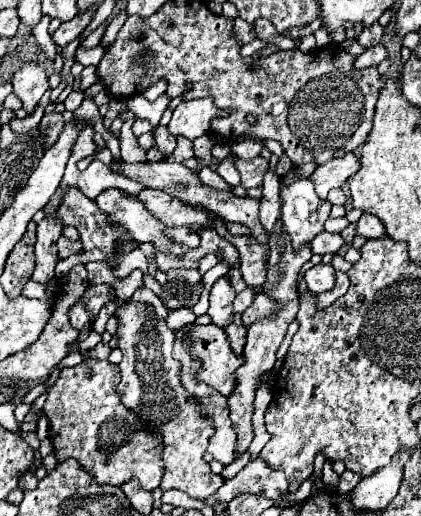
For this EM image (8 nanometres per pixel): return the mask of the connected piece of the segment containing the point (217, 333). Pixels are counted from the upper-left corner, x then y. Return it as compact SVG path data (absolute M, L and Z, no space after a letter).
M216 324L206 326L184 326L186 348L194 360L200 362L200 370L196 378L206 382L210 388L218 390L224 396L230 396L234 390L234 370L242 364L242 356L238 358L230 350L230 342L226 340L226 332Z

